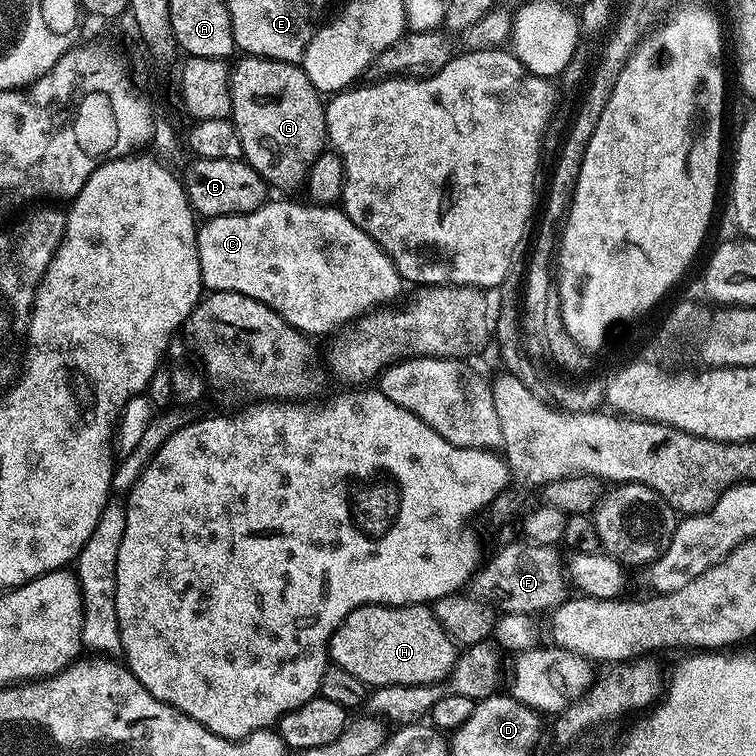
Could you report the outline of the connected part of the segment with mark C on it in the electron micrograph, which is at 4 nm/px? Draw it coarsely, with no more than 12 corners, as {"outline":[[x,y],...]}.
{"outline":[[272,198],[196,233],[205,289],[309,337],[406,282],[339,207]]}

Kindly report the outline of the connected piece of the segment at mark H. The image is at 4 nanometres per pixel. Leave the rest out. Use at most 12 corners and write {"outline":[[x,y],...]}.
{"outline":[[363,604],[331,663],[373,689],[439,684],[458,645],[428,604]]}

